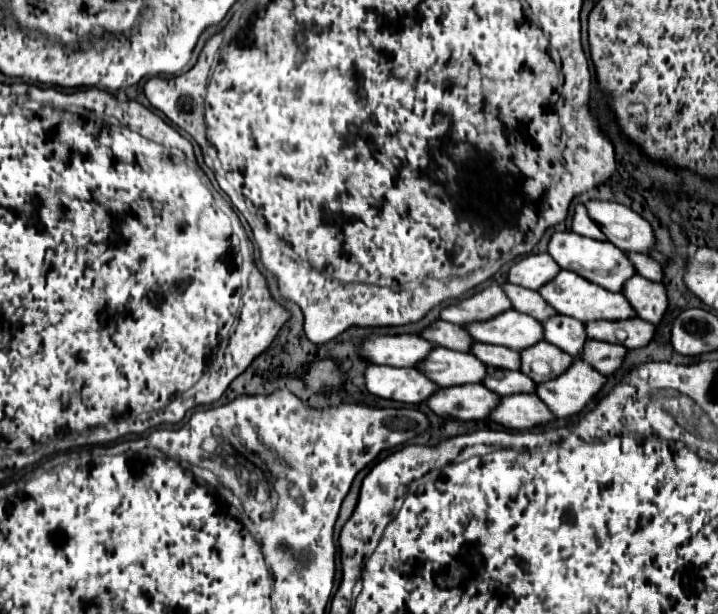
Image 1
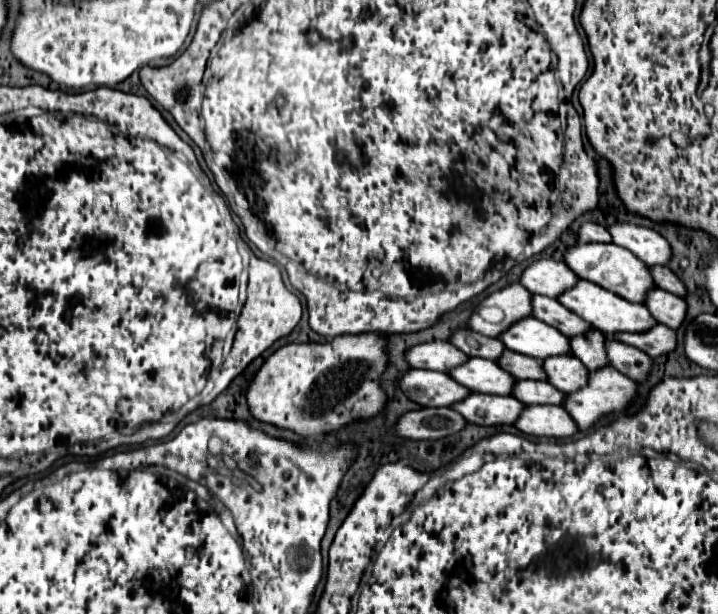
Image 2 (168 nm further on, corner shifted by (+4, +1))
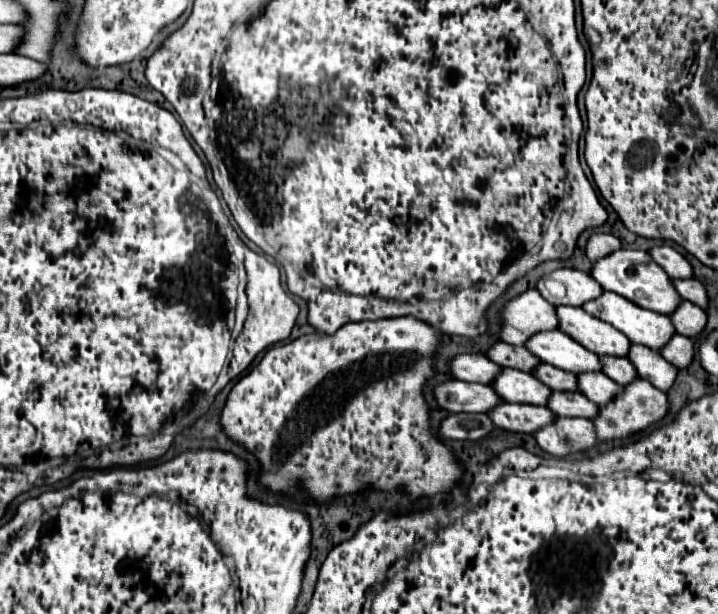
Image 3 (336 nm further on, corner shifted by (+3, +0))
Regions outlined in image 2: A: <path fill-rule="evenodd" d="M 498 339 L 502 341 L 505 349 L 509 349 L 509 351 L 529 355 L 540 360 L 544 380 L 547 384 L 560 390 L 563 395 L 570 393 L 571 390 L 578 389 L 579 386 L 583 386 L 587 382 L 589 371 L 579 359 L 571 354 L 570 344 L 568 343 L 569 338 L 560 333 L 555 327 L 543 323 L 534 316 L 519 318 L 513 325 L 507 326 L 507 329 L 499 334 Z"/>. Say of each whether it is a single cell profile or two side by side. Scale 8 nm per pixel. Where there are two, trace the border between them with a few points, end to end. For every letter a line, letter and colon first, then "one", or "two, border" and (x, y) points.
A: two, border (570, 354), (559, 353), (557, 355), (545, 356), (540, 361)

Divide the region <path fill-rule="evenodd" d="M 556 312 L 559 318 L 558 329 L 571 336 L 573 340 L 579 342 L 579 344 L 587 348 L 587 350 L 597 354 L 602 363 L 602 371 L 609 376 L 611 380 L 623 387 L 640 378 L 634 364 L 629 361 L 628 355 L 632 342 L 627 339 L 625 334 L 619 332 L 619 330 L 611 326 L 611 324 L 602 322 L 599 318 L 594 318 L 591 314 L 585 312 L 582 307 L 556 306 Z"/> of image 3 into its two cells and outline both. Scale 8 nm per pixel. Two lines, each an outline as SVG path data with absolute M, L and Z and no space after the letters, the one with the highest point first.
M556 306L559 330L597 356L628 357L632 342L611 324L602 322L582 307Z
M600 356L600 360L602 371L622 387L640 378L637 369L628 357Z

